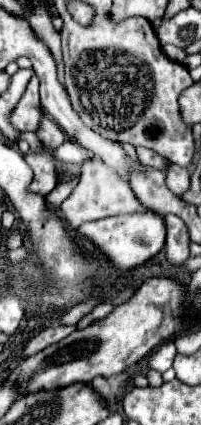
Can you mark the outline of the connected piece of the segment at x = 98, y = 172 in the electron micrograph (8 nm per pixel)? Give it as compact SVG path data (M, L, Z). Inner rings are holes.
M99 158L89 160L83 164L83 174L81 182L75 186L75 190L69 194L69 198L61 204L61 216L67 220L69 228L79 228L83 222L99 220L105 216L117 216L117 214L133 214L133 212L143 212L143 204L137 200L133 194L131 186L117 176L115 170L107 168L105 162Z

